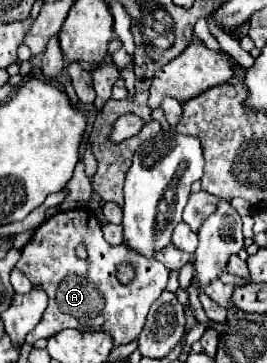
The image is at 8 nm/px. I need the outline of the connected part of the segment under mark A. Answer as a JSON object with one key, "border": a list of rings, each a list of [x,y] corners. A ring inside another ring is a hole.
{"border":[[[90,209],[60,211],[46,219],[32,235],[30,243],[22,249],[22,257],[16,267],[38,287],[48,293],[48,307],[42,321],[26,335],[26,343],[48,339],[62,329],[80,331],[108,331],[114,339],[114,347],[132,343],[138,339],[148,309],[154,299],[164,291],[170,271],[156,259],[144,257],[138,251],[130,251],[126,245],[112,247],[102,235],[102,225]],[[84,243],[88,249],[86,259],[78,259],[74,249]],[[122,261],[136,265],[136,281],[122,285],[116,279],[116,267]]]}

